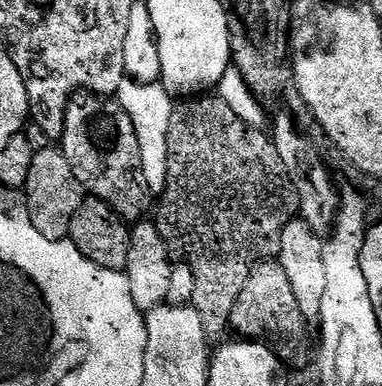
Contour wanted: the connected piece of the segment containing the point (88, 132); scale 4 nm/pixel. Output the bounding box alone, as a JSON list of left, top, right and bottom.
[60,91,152,223]

